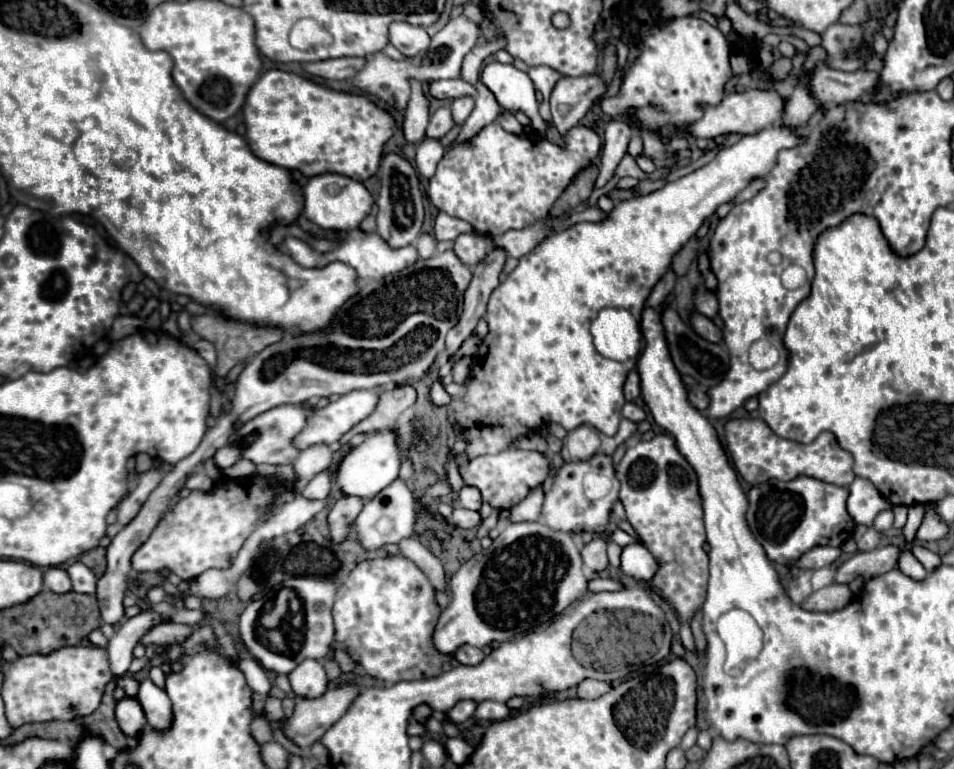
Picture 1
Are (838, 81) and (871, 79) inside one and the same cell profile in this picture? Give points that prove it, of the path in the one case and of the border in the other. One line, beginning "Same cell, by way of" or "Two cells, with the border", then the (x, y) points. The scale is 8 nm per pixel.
Same cell, by way of (854, 79)

